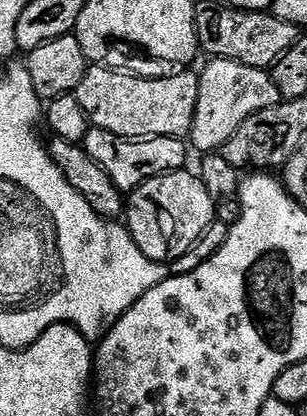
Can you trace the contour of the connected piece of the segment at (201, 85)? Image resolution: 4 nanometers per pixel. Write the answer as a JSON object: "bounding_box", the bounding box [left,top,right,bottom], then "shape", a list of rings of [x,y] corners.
{"bounding_box":[188,57,282,155],"shape":[[[215,57],[205,62],[202,73],[197,74],[198,94],[196,95],[196,115],[192,119],[192,127],[188,134],[191,146],[205,155],[220,151],[236,130],[256,111],[264,111],[264,107],[272,107],[282,102],[280,91],[276,91],[276,83],[272,83],[269,72],[265,69],[248,67],[244,63],[236,63],[232,59]]]}

